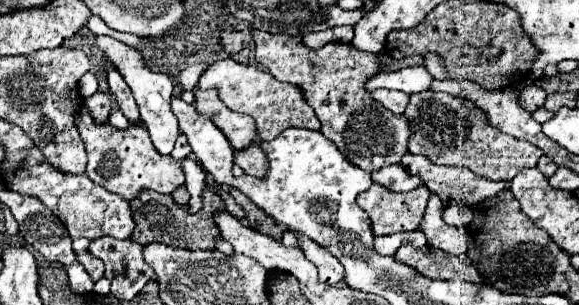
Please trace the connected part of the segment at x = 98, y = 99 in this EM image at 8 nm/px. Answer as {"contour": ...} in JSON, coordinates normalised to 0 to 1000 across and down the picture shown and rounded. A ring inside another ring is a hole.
{"contour":[[[161,305],[157,318],[147,325],[150,338],[150,364],[161,377],[164,403],[185,403],[188,397],[188,370],[192,370],[192,344],[195,344],[195,318],[188,305]]]}

